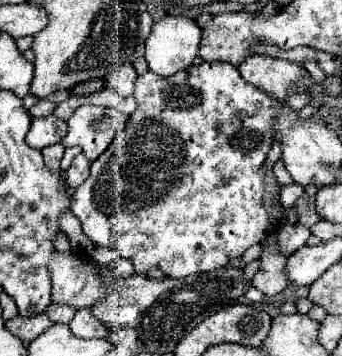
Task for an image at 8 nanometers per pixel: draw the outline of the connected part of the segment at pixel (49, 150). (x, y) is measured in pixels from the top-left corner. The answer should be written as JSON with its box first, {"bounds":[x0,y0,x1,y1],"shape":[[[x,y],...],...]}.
{"bounds":[42,143,64,173],"shape":[[[60,143],[42,149],[42,157],[44,157],[44,163],[46,163],[48,171],[54,171],[54,173],[60,173],[60,171],[62,171],[62,169],[60,169],[62,153],[64,153],[64,147],[62,147]]]}

